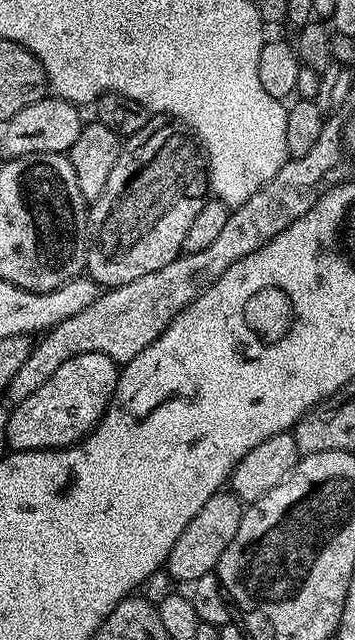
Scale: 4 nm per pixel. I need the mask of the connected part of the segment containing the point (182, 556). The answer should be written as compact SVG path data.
M219 492L188 520L188 528L180 532L180 540L172 544L172 552L168 556L164 570L175 578L178 584L188 580L197 580L199 576L217 571L220 556L224 556L224 548L232 544L232 536L236 536L236 528L240 528L244 503L233 492Z

